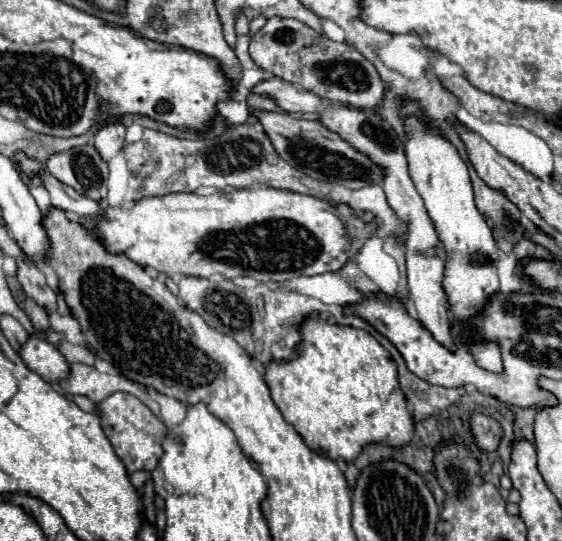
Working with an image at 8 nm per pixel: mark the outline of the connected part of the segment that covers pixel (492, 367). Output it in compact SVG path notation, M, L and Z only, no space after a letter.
M490 340L470 342L470 354L472 354L472 358L476 360L476 364L478 364L480 368L490 370L490 372L494 372L494 374L504 372L498 342L490 342Z

